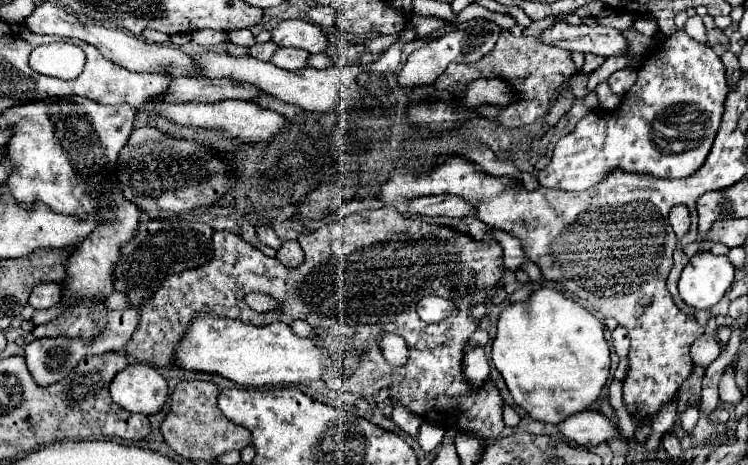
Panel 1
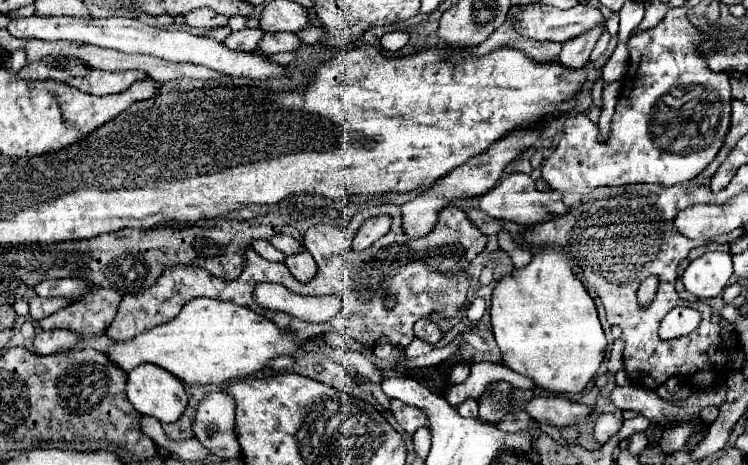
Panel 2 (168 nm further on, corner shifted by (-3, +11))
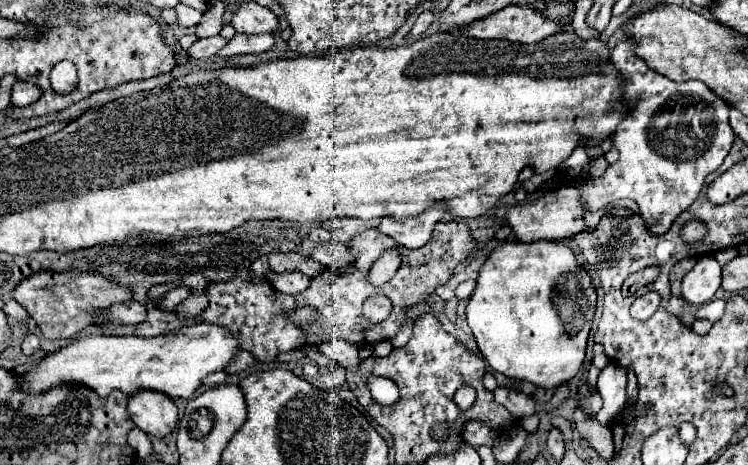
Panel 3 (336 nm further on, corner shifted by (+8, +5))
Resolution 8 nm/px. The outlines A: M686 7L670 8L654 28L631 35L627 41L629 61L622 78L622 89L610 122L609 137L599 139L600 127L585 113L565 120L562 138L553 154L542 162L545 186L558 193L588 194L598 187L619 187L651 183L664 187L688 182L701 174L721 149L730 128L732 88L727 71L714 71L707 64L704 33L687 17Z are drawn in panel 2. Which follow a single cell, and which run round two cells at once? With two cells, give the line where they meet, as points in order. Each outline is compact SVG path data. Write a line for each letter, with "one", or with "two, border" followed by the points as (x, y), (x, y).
A: one

